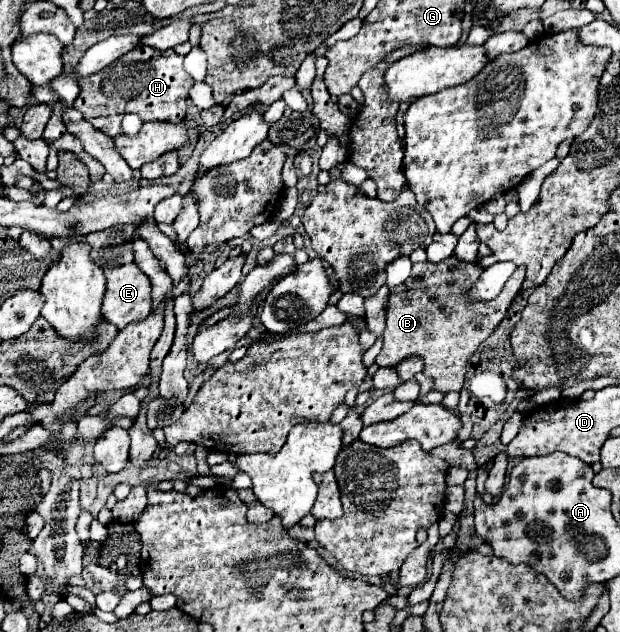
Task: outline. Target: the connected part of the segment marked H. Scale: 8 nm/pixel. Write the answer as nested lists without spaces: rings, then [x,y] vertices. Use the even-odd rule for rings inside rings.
[[[144,46],[144,48],[128,52],[128,56],[122,56],[120,60],[116,60],[116,64],[110,64],[108,68],[80,80],[80,94],[74,102],[74,108],[78,108],[94,128],[98,128],[100,132],[108,136],[122,134],[122,118],[126,114],[138,114],[142,122],[180,124],[186,116],[186,98],[188,98],[188,90],[192,88],[192,84],[194,84],[194,78],[186,74],[182,66],[182,56],[178,56],[174,50],[162,52],[162,50]]]

